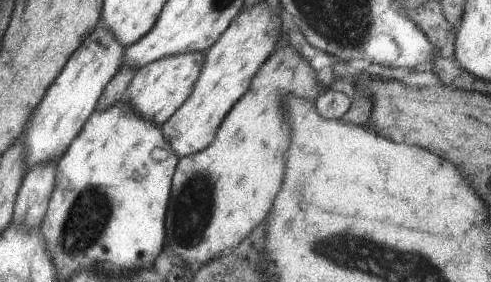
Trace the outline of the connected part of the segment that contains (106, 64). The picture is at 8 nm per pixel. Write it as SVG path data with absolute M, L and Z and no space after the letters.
M98 25L71 54L61 73L47 88L40 104L34 109L21 135L25 145L25 171L33 169L35 165L59 159L67 151L71 141L83 129L85 121L96 110L101 93L121 67L125 49L127 47L123 47L111 35L111 31L107 31L107 27Z

